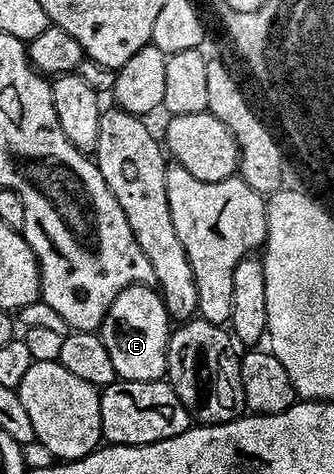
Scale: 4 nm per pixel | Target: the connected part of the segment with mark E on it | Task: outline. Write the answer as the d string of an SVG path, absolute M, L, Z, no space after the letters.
M132 284L110 306L98 329L100 341L110 350L114 370L122 380L158 380L168 370L170 317L164 300L155 287Z

